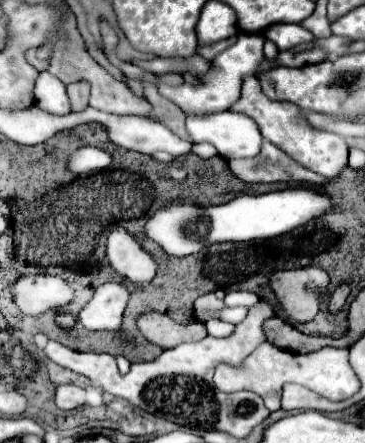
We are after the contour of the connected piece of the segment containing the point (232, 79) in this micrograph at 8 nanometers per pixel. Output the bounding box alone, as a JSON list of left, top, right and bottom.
[159,33,265,115]

